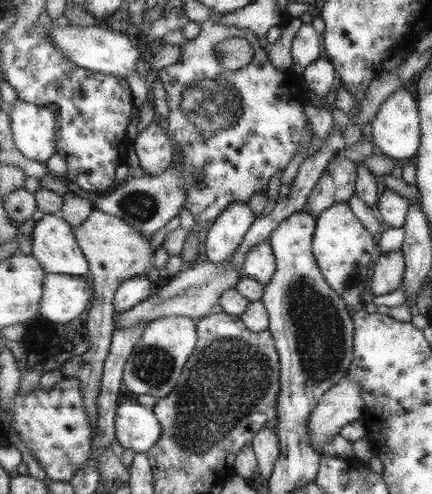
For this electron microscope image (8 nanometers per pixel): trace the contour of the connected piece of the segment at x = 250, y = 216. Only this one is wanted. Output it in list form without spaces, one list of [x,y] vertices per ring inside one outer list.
[[[235,201],[233,205],[229,206],[229,208],[221,213],[221,216],[218,216],[213,222],[205,241],[207,258],[211,262],[221,264],[225,261],[231,260],[235,251],[243,245],[247,232],[249,232],[255,219],[260,215],[253,211],[253,208],[251,208],[251,205],[249,204],[250,201]]]

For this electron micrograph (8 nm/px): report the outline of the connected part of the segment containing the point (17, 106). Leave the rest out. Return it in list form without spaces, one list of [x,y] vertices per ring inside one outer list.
[[[17,100],[8,110],[15,144],[27,158],[46,163],[58,153],[58,127],[51,109]]]

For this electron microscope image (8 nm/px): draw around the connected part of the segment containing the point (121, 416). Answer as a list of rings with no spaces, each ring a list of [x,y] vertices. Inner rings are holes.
[[[133,397],[121,398],[115,418],[117,441],[135,453],[146,453],[163,434],[155,408],[143,406]]]

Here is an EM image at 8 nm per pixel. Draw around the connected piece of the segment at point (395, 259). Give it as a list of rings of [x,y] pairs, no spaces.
[[[403,249],[379,253],[373,263],[370,296],[381,296],[399,290],[406,273],[406,258]]]

